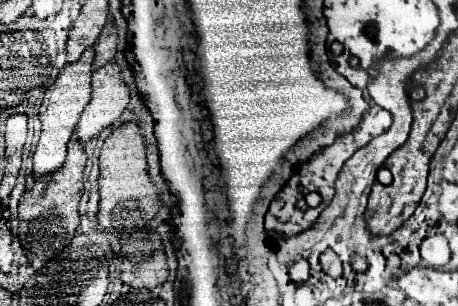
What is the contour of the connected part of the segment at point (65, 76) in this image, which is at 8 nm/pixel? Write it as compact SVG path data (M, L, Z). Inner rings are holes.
M89 47L83 51L81 59L75 63L65 65L65 69L59 73L57 81L47 89L45 99L39 109L41 119L41 135L37 141L37 149L33 153L33 177L41 179L45 175L51 175L53 171L61 169L67 155L67 143L71 139L71 133L81 117L81 111L87 107L91 99L91 63L93 63L95 51Z

